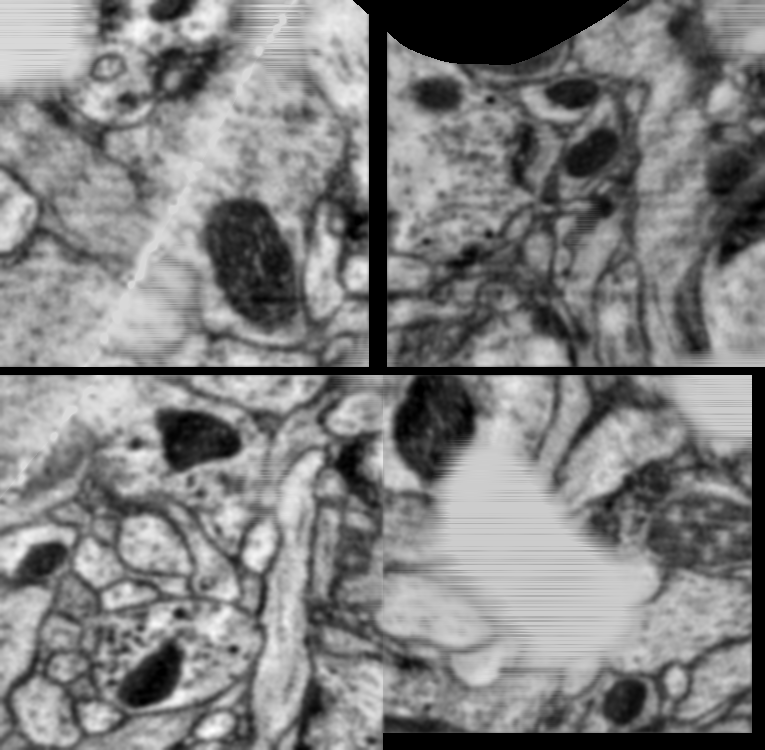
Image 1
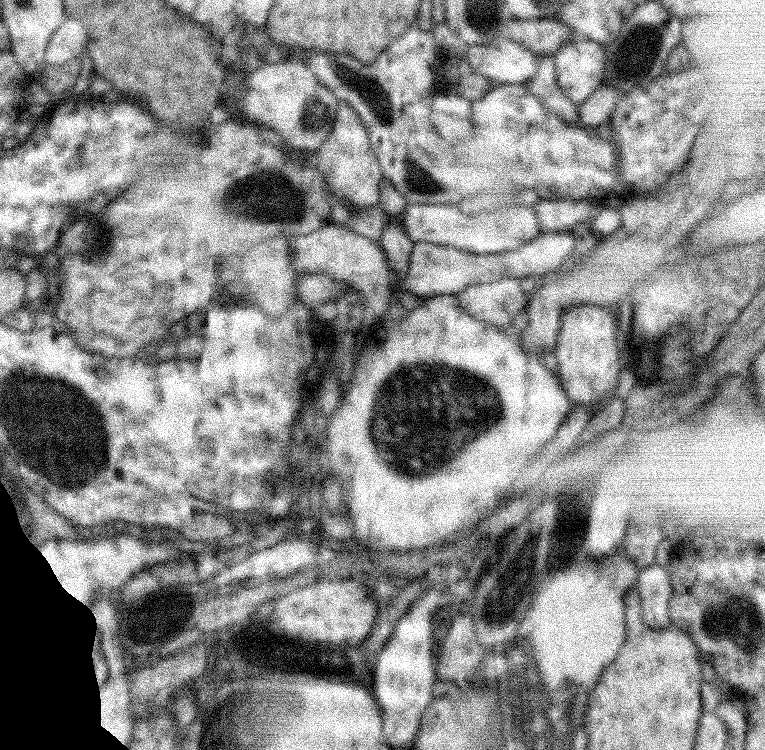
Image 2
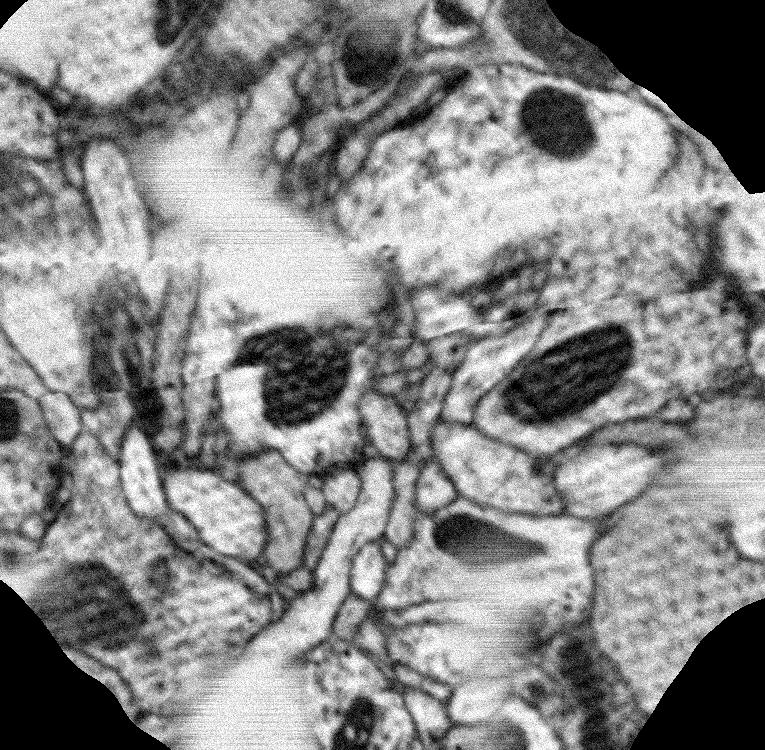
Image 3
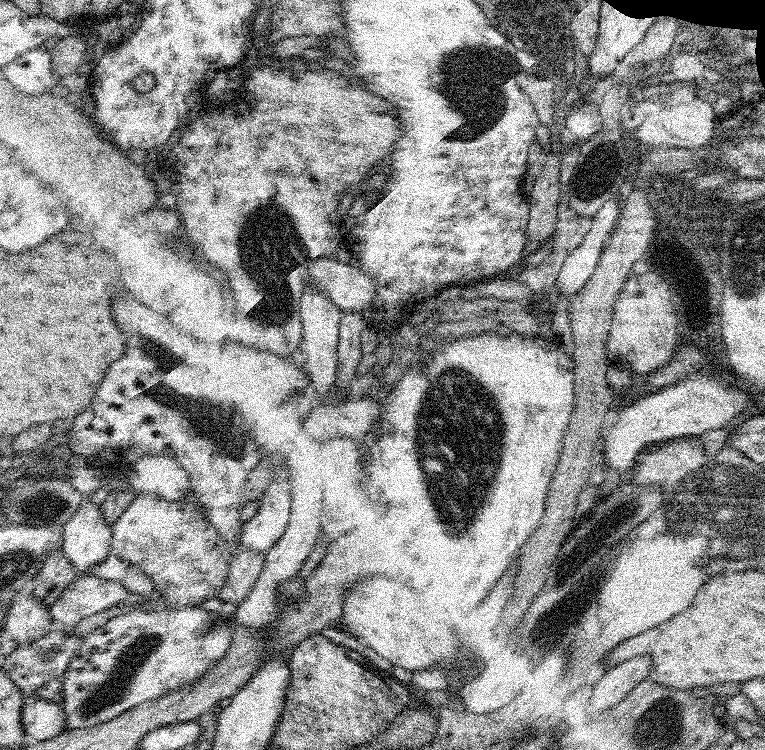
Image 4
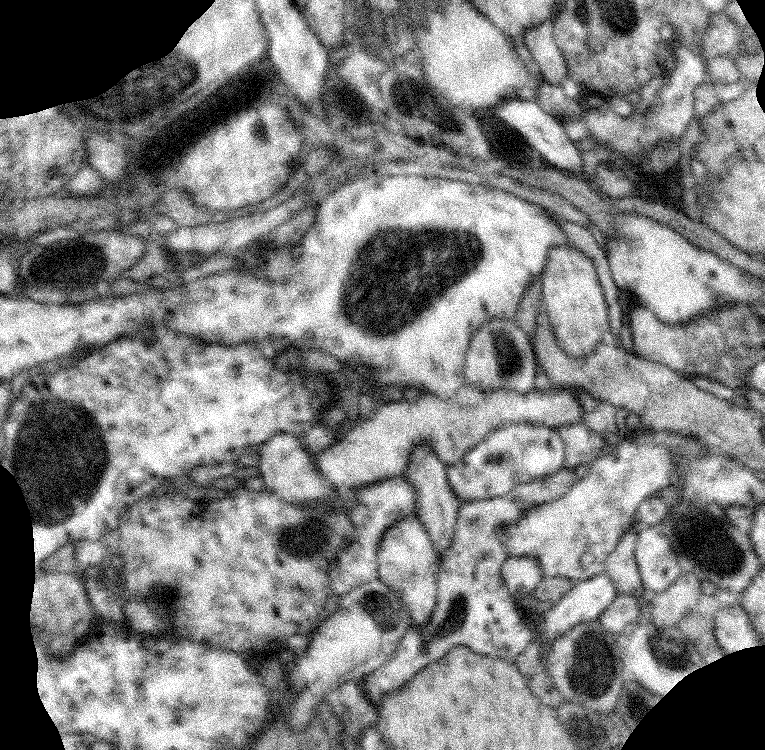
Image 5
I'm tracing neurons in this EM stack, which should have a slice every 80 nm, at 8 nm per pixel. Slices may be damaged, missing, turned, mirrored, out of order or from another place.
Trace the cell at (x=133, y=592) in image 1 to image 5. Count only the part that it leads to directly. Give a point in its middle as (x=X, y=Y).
(x=659, y=568)

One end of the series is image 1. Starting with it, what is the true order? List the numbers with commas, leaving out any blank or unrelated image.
1, 3, 4, 2, 5

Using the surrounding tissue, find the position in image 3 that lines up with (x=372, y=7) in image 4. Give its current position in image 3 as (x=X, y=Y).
(x=668, y=156)

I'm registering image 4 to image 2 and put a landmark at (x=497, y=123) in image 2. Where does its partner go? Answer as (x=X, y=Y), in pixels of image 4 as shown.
(x=154, y=512)

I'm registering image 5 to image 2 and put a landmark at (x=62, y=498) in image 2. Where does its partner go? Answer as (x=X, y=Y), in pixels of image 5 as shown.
(x=30, y=396)

